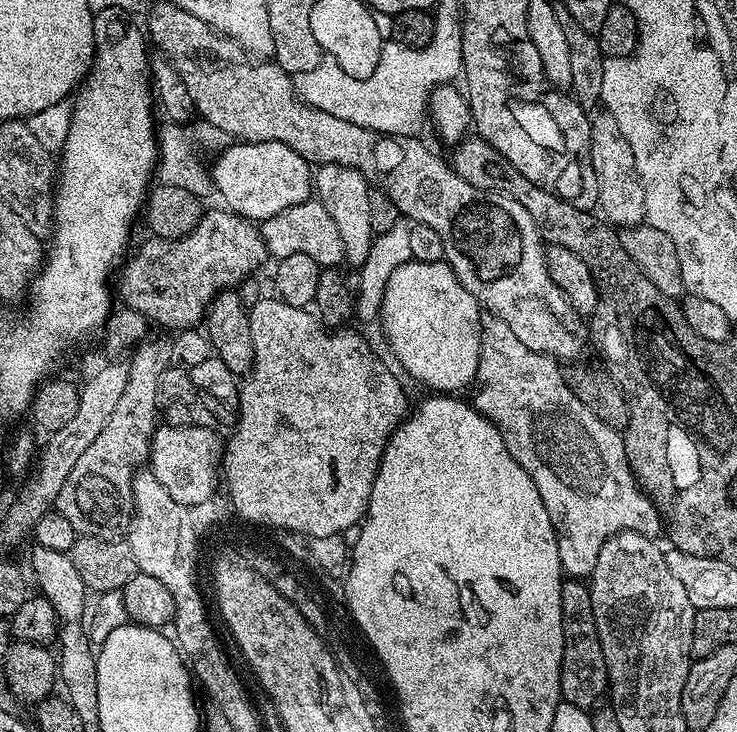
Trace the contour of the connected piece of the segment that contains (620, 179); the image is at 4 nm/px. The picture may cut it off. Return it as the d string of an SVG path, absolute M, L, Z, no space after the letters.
M600 110L595 115L591 117L590 154L598 182L596 203L599 215L617 229L633 228L636 224L645 223L644 211L646 210L644 183L638 174L634 150L630 150L630 142L626 142L622 129L618 127L618 118L614 118L614 114Z

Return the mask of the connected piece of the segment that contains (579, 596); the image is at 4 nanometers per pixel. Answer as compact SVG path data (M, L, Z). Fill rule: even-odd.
M568 578L561 583L562 594L562 634L564 653L560 659L560 695L566 703L592 710L605 699L609 691L606 658L598 642L598 630L594 622L592 589L583 579Z

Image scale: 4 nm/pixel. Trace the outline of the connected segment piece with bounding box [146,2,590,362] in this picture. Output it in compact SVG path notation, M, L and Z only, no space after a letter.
M174 2L168 4L156 4L148 12L148 28L147 35L150 37L151 43L157 44L159 55L170 62L170 66L174 66L174 70L178 70L178 78L182 78L182 82L186 82L186 90L190 93L190 98L194 102L199 119L205 124L213 124L218 126L218 130L222 130L228 137L236 142L260 143L260 142L280 142L290 146L291 150L296 151L312 166L324 164L337 164L338 166L352 167L359 169L361 175L367 177L369 185L373 189L384 192L394 202L394 206L398 206L401 217L407 218L409 221L425 224L431 229L436 230L440 238L442 238L442 246L444 247L443 259L452 267L454 274L458 278L458 282L462 282L462 286L466 286L466 290L470 290L470 294L474 294L474 298L480 301L481 309L493 312L499 323L510 326L510 330L514 330L514 338L518 338L518 342L522 342L522 346L526 346L535 352L542 352L545 356L551 356L560 362L576 362L580 355L587 350L588 344L590 348L590 328L586 323L585 317L579 312L572 309L572 303L564 297L564 292L554 282L554 278L548 273L548 263L544 257L546 251L545 241L542 239L540 227L534 222L534 218L530 214L530 210L526 210L526 206L522 206L522 202L515 200L513 196L506 196L503 192L487 192L486 190L478 190L474 186L470 186L470 182L466 182L458 173L453 170L451 163L447 159L444 160L440 156L435 156L426 145L423 139L414 136L386 136L382 132L375 132L369 128L362 126L354 126L354 122L346 122L342 118L334 118L330 114L326 114L322 110L312 108L308 104L301 101L296 94L296 86L293 77L284 72L276 65L275 62L261 62L259 59L253 58L239 48L229 36L223 36L221 32L217 32L215 28L211 28L206 22L202 22L202 18L194 18L194 14L190 14L185 8L179 8Z

